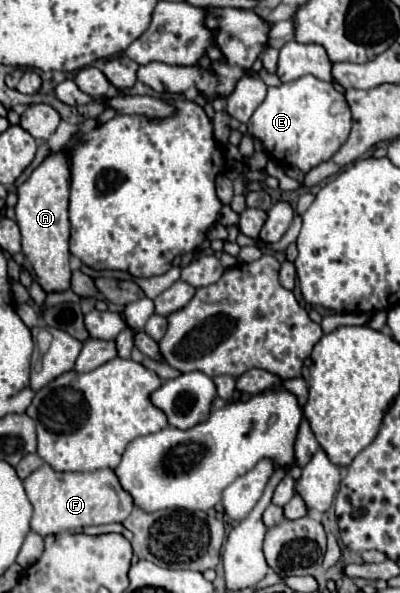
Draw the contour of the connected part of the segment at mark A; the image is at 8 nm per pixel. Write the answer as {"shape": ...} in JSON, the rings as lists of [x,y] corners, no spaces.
{"shape":[[[66,151],[52,153],[44,159],[40,167],[18,187],[16,203],[16,223],[22,233],[22,253],[32,263],[36,281],[46,293],[62,293],[70,289],[70,253],[68,253],[68,181],[70,167]]]}

